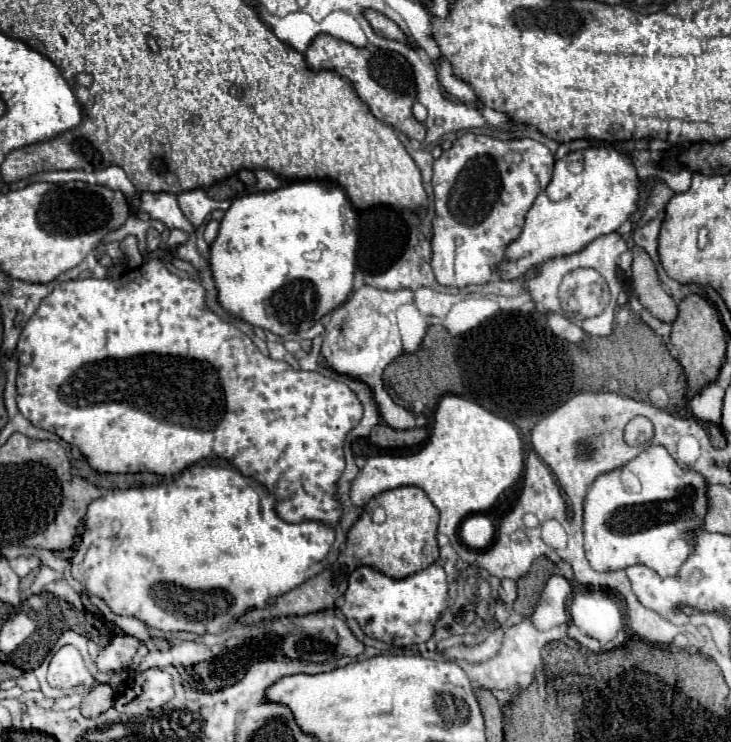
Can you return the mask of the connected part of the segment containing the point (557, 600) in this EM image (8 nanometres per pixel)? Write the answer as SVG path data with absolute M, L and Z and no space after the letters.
M553 575L549 577L541 599L531 615L531 621L537 629L555 627L569 621L567 615L567 599L571 597L571 583L565 577Z

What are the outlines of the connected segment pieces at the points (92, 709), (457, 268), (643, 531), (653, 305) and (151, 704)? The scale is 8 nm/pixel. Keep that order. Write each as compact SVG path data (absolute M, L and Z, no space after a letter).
M99 685L83 697L81 713L85 717L97 717L99 713L107 711L113 705L113 697L115 697L115 691L109 685Z
M465 133L463 137L459 137L453 147L449 151L443 151L443 155L435 161L433 165L433 191L435 191L435 219L433 219L433 239L431 239L431 247L433 247L433 259L431 259L431 267L435 273L435 279L439 285L443 287L467 287L467 285L485 285L491 281L493 273L497 273L499 263L505 259L505 249L509 243L513 243L519 235L521 229L525 225L525 215L529 211L529 207L533 205L535 197L541 193L541 189L545 189L551 181L551 173L553 173L553 155L551 151L533 139L509 139L503 141L499 137L489 137L489 135L475 135L475 133Z
M649 445L633 461L613 469L595 479L587 497L583 513L584 549L593 569L617 571L629 565L647 565L661 577L677 575L681 563L693 549L695 533L701 529L701 521L707 509L707 485L705 479L695 471L683 471L665 447Z
M635 247L633 249L633 291L643 303L643 307L663 323L673 323L677 319L677 303L673 297L661 287L655 263L651 257Z
M155 667L131 679L127 691L137 691L137 693L117 695L117 709L125 715L139 715L145 709L157 709L175 697L171 675Z

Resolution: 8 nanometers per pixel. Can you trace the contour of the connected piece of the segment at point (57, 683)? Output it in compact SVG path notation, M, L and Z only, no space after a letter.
M71 645L61 647L53 655L49 663L47 681L51 687L59 687L59 689L71 689L77 685L93 687L95 683L93 675L85 669L85 665L81 665L81 657L75 653L75 647Z

